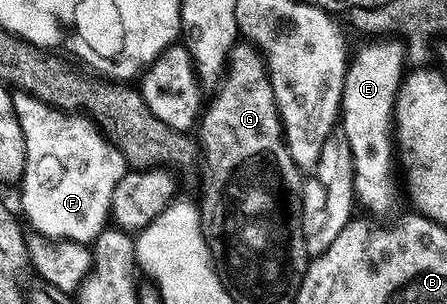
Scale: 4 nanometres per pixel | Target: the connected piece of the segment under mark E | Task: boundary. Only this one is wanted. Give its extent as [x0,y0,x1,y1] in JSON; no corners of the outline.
[340,44,404,212]

